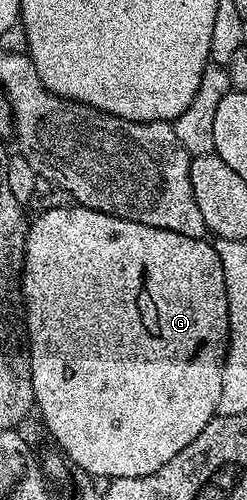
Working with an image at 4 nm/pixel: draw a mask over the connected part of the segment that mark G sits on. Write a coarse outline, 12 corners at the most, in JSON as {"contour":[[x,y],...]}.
{"contour":[[77,203],[26,230],[37,412],[152,475],[217,414],[209,240]]}

